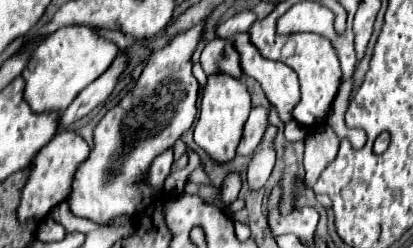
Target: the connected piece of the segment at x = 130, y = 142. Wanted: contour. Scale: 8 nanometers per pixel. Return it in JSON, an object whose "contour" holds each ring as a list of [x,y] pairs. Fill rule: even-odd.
{"contour":[[[206,19],[192,29],[174,35],[166,47],[156,49],[150,55],[136,87],[94,127],[94,147],[84,163],[78,165],[72,191],[66,199],[76,217],[84,217],[100,225],[122,215],[136,217],[162,195],[146,183],[146,177],[154,157],[172,147],[196,119],[198,81],[192,75],[192,55],[204,35],[204,25]]]}

